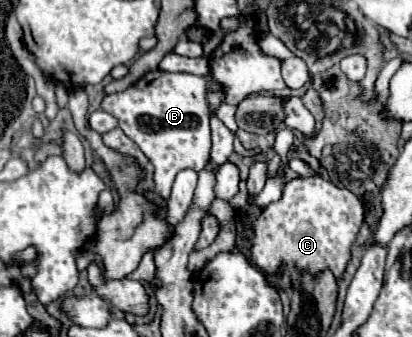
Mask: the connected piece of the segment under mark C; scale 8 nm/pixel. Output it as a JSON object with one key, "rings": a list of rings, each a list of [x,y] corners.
{"rings":[[[322,177],[294,179],[286,185],[286,193],[282,193],[280,201],[270,203],[270,207],[264,207],[262,213],[258,215],[254,223],[256,237],[252,239],[252,261],[258,269],[266,273],[276,273],[280,271],[280,265],[286,263],[292,273],[298,271],[318,273],[322,269],[330,269],[338,277],[346,269],[346,263],[350,259],[350,245],[354,243],[362,221],[364,221],[362,203],[348,189],[338,189],[336,185]]]}

